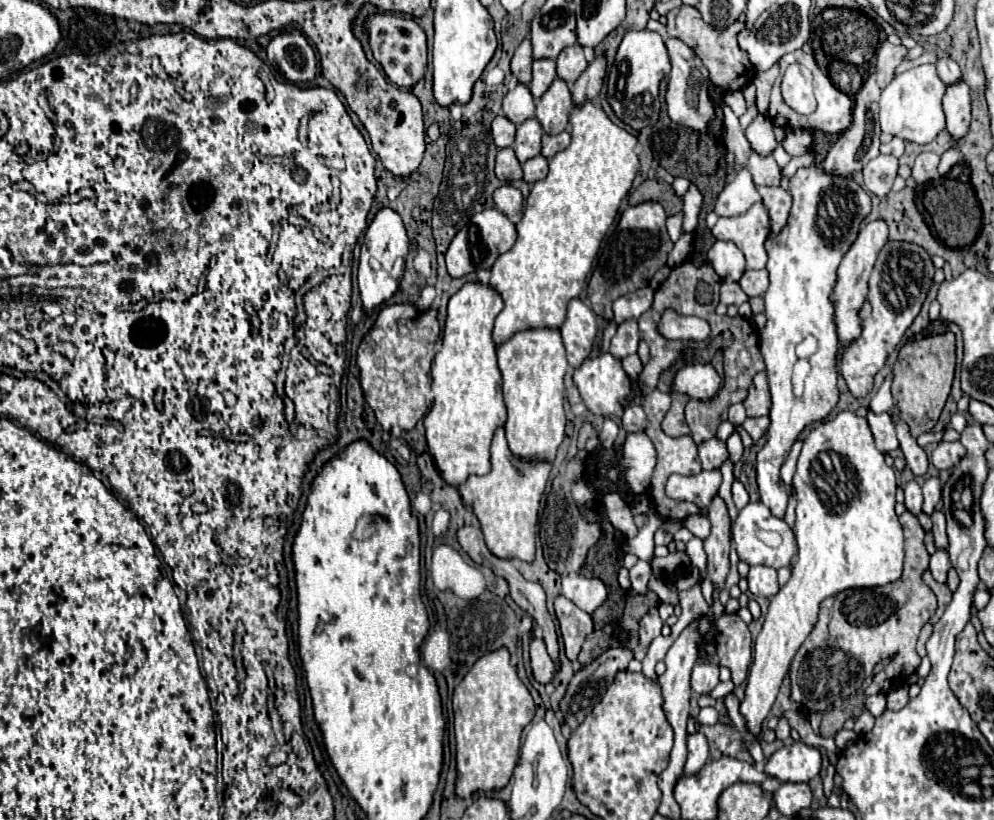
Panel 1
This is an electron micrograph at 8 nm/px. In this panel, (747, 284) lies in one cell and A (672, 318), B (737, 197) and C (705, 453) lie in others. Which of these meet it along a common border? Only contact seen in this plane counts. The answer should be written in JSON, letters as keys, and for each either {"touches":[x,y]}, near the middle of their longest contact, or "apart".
{"A":"apart","B":"apart","C":"apart"}

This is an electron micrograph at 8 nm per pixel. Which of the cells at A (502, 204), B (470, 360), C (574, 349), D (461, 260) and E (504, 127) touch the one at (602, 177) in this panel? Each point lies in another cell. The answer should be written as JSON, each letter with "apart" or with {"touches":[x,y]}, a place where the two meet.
{"A":{"touches":[522,213]},"B":{"touches":[497,314]},"C":{"touches":[566,310]},"D":{"touches":[508,249]},"E":"apart"}

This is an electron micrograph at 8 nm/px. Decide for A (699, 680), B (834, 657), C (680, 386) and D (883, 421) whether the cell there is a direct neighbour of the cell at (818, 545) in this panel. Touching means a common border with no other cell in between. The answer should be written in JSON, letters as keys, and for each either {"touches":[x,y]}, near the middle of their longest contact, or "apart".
{"A":"apart","B":{"touches":[853,588]},"C":"apart","D":{"touches":[873,437]}}

